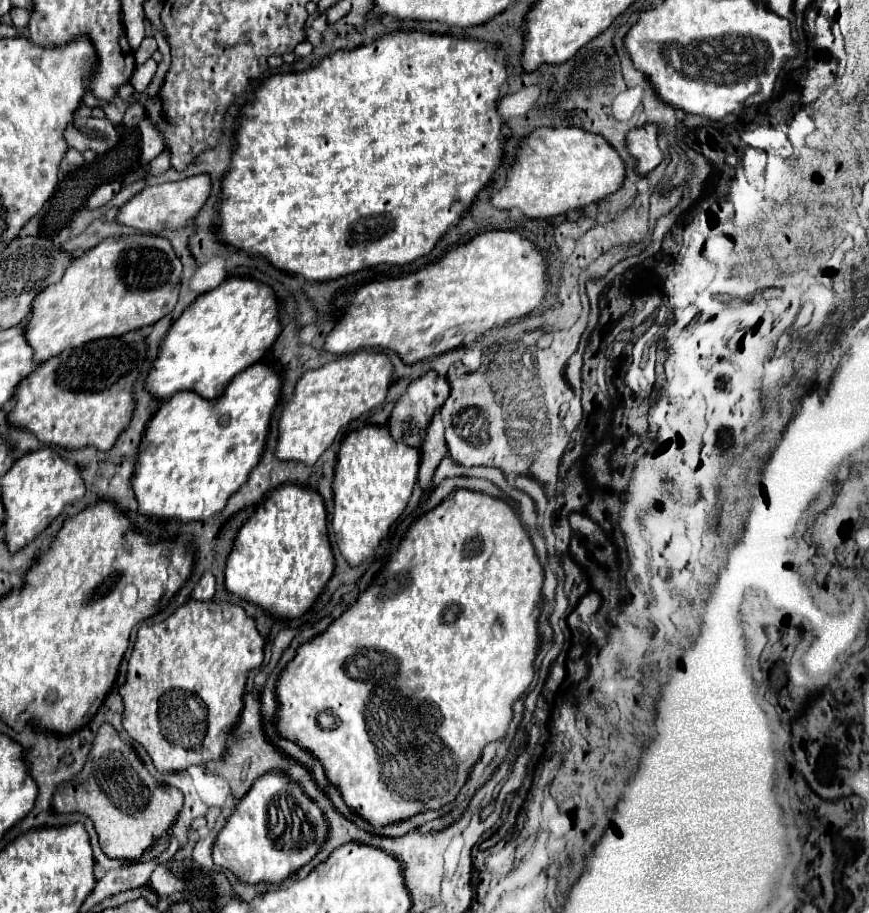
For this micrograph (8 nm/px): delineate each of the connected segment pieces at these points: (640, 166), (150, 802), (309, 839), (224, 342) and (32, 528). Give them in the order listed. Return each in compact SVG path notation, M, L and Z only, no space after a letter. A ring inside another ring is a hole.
M647 123L629 131L627 145L631 155L637 159L637 173L647 175L663 161L663 151L659 149L659 127L655 123Z
M109 723L99 727L83 771L77 777L73 777L69 783L63 783L59 789L61 791L57 791L53 795L55 811L63 813L63 815L81 813L81 815L89 817L95 825L95 831L99 833L103 853L111 859L121 859L121 861L141 859L141 855L157 841L159 835L167 835L171 831L171 827L177 821L177 817L181 815L181 807L183 807L183 793L177 789L161 787L149 775L149 771L145 769L141 759L135 755L135 751L119 739L119 733Z
M271 771L253 783L253 787L235 807L227 825L219 831L213 847L213 861L215 865L233 871L243 883L259 883L259 881L281 883L295 871L299 871L303 865L307 865L319 853L319 849L327 841L327 835L329 835L327 819L321 807L313 799L309 799L303 793L303 789L295 781L291 781L285 773ZM287 797L293 797L293 801L299 807L303 807L305 813L305 821L301 823L305 827L301 827L301 831L295 829L295 835L293 833L289 835L287 829L281 833L275 815L275 803L285 801Z
M229 277L219 287L199 295L183 311L179 321L173 323L161 343L155 367L147 377L147 389L163 401L185 389L205 399L215 399L237 373L265 357L281 329L275 291L249 277Z
M51 447L31 451L23 455L7 475L1 479L3 487L3 505L5 505L5 531L7 547L11 553L23 549L33 539L37 539L49 523L71 503L79 501L85 495L85 481L75 463L69 463Z

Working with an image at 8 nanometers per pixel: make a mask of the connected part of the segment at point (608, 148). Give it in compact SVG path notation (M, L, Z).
M543 127L533 131L521 145L521 151L517 155L515 165L509 169L505 187L491 197L491 203L499 209L519 209L527 217L533 219L547 219L555 215L563 215L575 209L583 209L591 203L599 203L607 195L613 195L625 181L625 161L623 157L613 149L613 145L607 143L605 137L585 131L581 127Z

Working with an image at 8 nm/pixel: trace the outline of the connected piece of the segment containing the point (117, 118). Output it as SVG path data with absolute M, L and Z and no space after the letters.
M115 97L115 103L109 103L109 105L105 107L107 119L109 119L113 125L119 125L119 123L123 121L123 111L125 111L125 107L123 107L123 103L121 103L119 97Z

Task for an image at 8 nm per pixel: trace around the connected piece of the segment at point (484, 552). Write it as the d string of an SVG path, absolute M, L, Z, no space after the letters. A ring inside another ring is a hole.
M453 491L441 505L421 515L407 529L395 555L389 557L385 569L375 577L369 589L359 595L357 603L351 605L339 619L335 619L327 627L327 631L297 649L295 659L285 667L277 681L279 709L275 713L275 723L279 733L319 757L329 783L337 785L343 793L345 803L371 825L391 825L417 813L439 809L445 803L451 803L459 795L461 787L467 783L473 765L483 755L485 745L507 735L509 723L513 719L513 703L533 681L533 663L539 649L539 615L543 611L543 579L545 573L533 549L531 537L523 527L519 513L511 505L479 491ZM323 711L331 711L335 717L339 717L337 729L323 729L319 725L317 719Z

